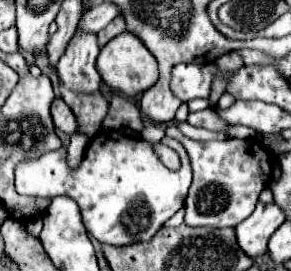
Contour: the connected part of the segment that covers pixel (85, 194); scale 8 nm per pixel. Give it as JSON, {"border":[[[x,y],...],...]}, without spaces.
{"border":[[[100,129],[92,139],[90,145],[84,153],[84,159],[80,161],[80,165],[76,169],[68,167],[66,161],[66,149],[58,149],[58,151],[50,151],[34,161],[22,161],[22,165],[18,165],[16,169],[16,189],[20,195],[34,195],[34,197],[58,197],[58,195],[68,195],[72,197],[82,213],[82,223],[88,231],[88,235],[92,235],[94,239],[98,239],[104,245],[114,245],[114,247],[126,247],[138,241],[150,241],[158,229],[178,211],[184,207],[184,199],[188,193],[188,187],[192,183],[192,169],[190,169],[190,161],[188,161],[188,153],[186,149],[176,141],[166,137],[166,145],[172,147],[174,151],[178,151],[180,155],[180,169],[178,171],[170,171],[154,153],[152,143],[144,141],[144,139],[134,139],[130,135],[122,135],[120,131],[114,129]]]}

